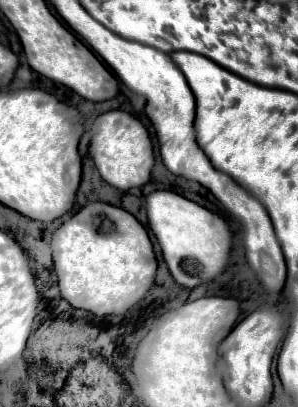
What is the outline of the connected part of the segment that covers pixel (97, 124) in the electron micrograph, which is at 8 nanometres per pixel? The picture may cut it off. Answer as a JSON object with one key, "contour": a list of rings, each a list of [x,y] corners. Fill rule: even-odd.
{"contour":[[[111,110],[111,112],[97,116],[89,134],[91,134],[89,154],[95,162],[101,178],[107,184],[111,184],[119,190],[129,190],[129,188],[143,186],[149,182],[151,168],[155,164],[153,144],[151,144],[147,128],[137,118],[133,118],[131,114],[127,114],[123,110]]]}

